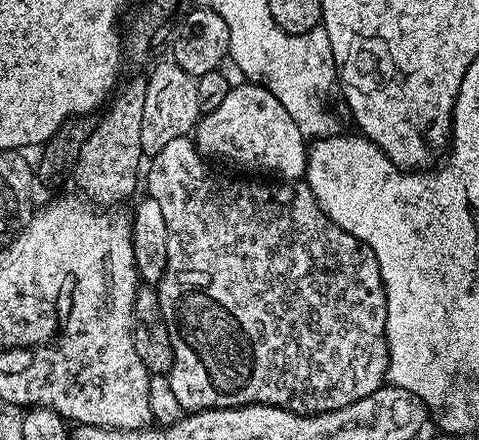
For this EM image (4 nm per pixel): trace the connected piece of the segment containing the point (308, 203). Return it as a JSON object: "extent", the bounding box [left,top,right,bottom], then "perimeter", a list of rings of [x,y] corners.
{"extent":[147,138,388,415],"perimeter":[[[182,138],[170,141],[166,149],[151,156],[148,167],[147,194],[162,209],[162,221],[166,221],[166,261],[164,275],[158,281],[158,294],[162,317],[170,333],[170,345],[174,349],[172,368],[166,372],[170,389],[178,405],[188,413],[211,411],[213,407],[281,407],[295,415],[321,415],[324,411],[342,409],[362,397],[370,397],[379,387],[385,386],[388,373],[388,342],[384,336],[386,325],[386,297],[384,282],[378,269],[378,261],[367,245],[343,231],[330,221],[318,205],[307,182],[288,182],[285,187],[248,187],[248,183],[224,183],[224,179],[212,179],[204,171],[204,163],[196,159],[196,151],[188,147]]]}

